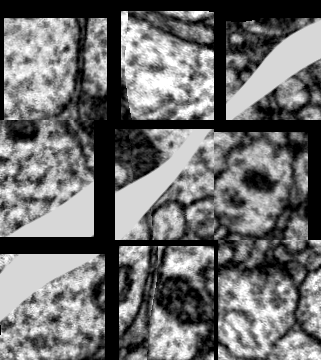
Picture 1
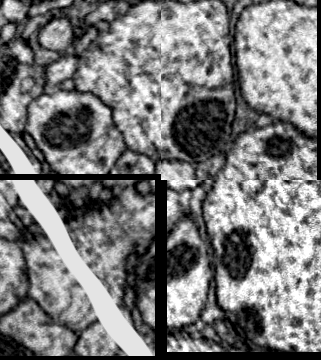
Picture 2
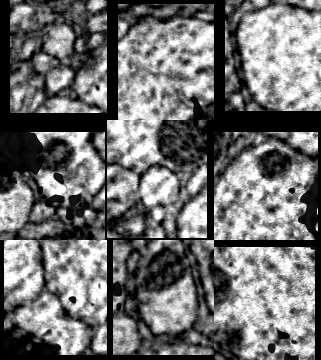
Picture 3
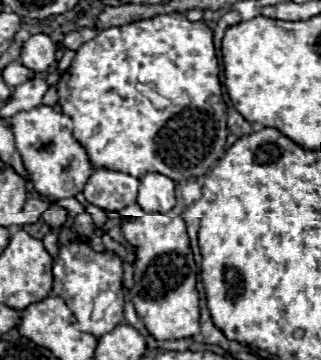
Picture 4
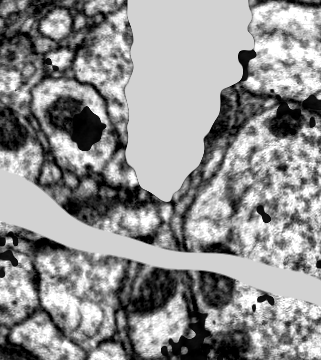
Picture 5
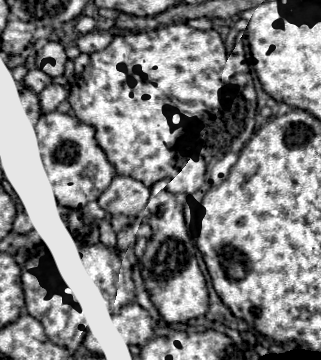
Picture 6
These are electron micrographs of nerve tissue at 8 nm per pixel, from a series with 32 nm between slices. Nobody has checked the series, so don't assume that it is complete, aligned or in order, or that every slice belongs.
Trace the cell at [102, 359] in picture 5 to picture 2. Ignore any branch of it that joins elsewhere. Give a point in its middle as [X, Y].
[99, 343]

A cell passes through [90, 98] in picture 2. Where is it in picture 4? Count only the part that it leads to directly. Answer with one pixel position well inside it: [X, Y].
[58, 163]

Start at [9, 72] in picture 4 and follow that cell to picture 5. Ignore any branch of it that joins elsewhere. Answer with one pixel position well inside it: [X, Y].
[43, 45]

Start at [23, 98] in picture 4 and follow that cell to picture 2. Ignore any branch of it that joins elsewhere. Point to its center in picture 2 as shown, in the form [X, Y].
[60, 70]

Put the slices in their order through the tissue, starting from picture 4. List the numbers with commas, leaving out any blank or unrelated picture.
4, 1, 6, 3, 5, 2

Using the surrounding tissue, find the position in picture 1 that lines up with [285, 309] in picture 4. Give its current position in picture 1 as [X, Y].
[51, 318]

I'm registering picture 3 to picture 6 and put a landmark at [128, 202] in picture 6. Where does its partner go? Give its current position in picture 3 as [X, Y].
[117, 189]

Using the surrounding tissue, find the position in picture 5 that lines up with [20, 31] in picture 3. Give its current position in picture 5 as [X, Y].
[16, 16]

